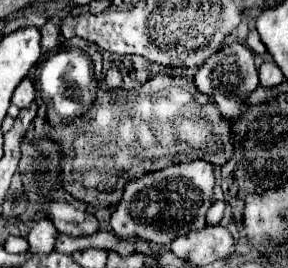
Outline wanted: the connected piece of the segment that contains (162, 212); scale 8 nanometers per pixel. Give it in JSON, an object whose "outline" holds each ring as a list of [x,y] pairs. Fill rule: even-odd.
{"outline":[[[192,160],[146,174],[124,188],[124,196],[112,214],[112,228],[120,238],[138,236],[148,244],[168,246],[174,236],[192,228],[204,228],[204,214],[210,208],[214,172],[208,162]]]}

